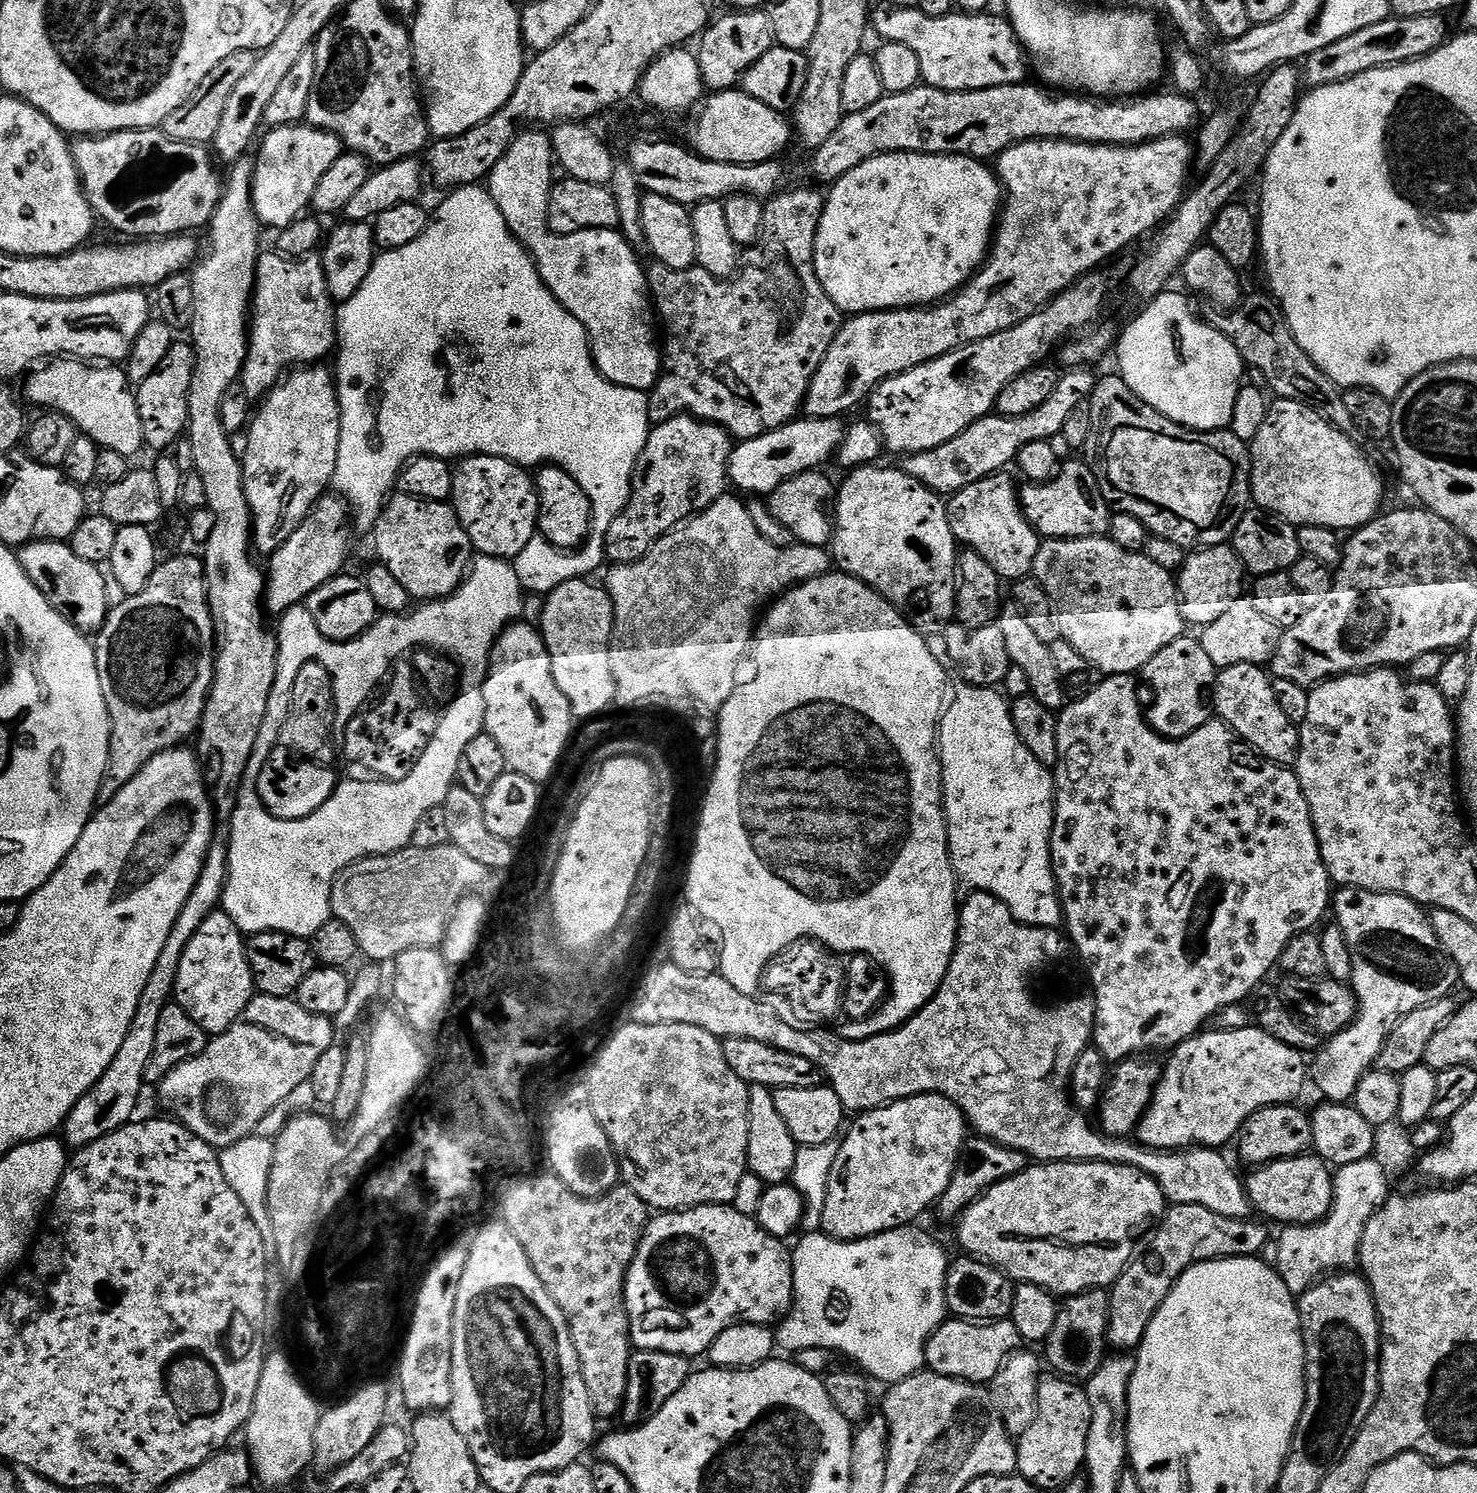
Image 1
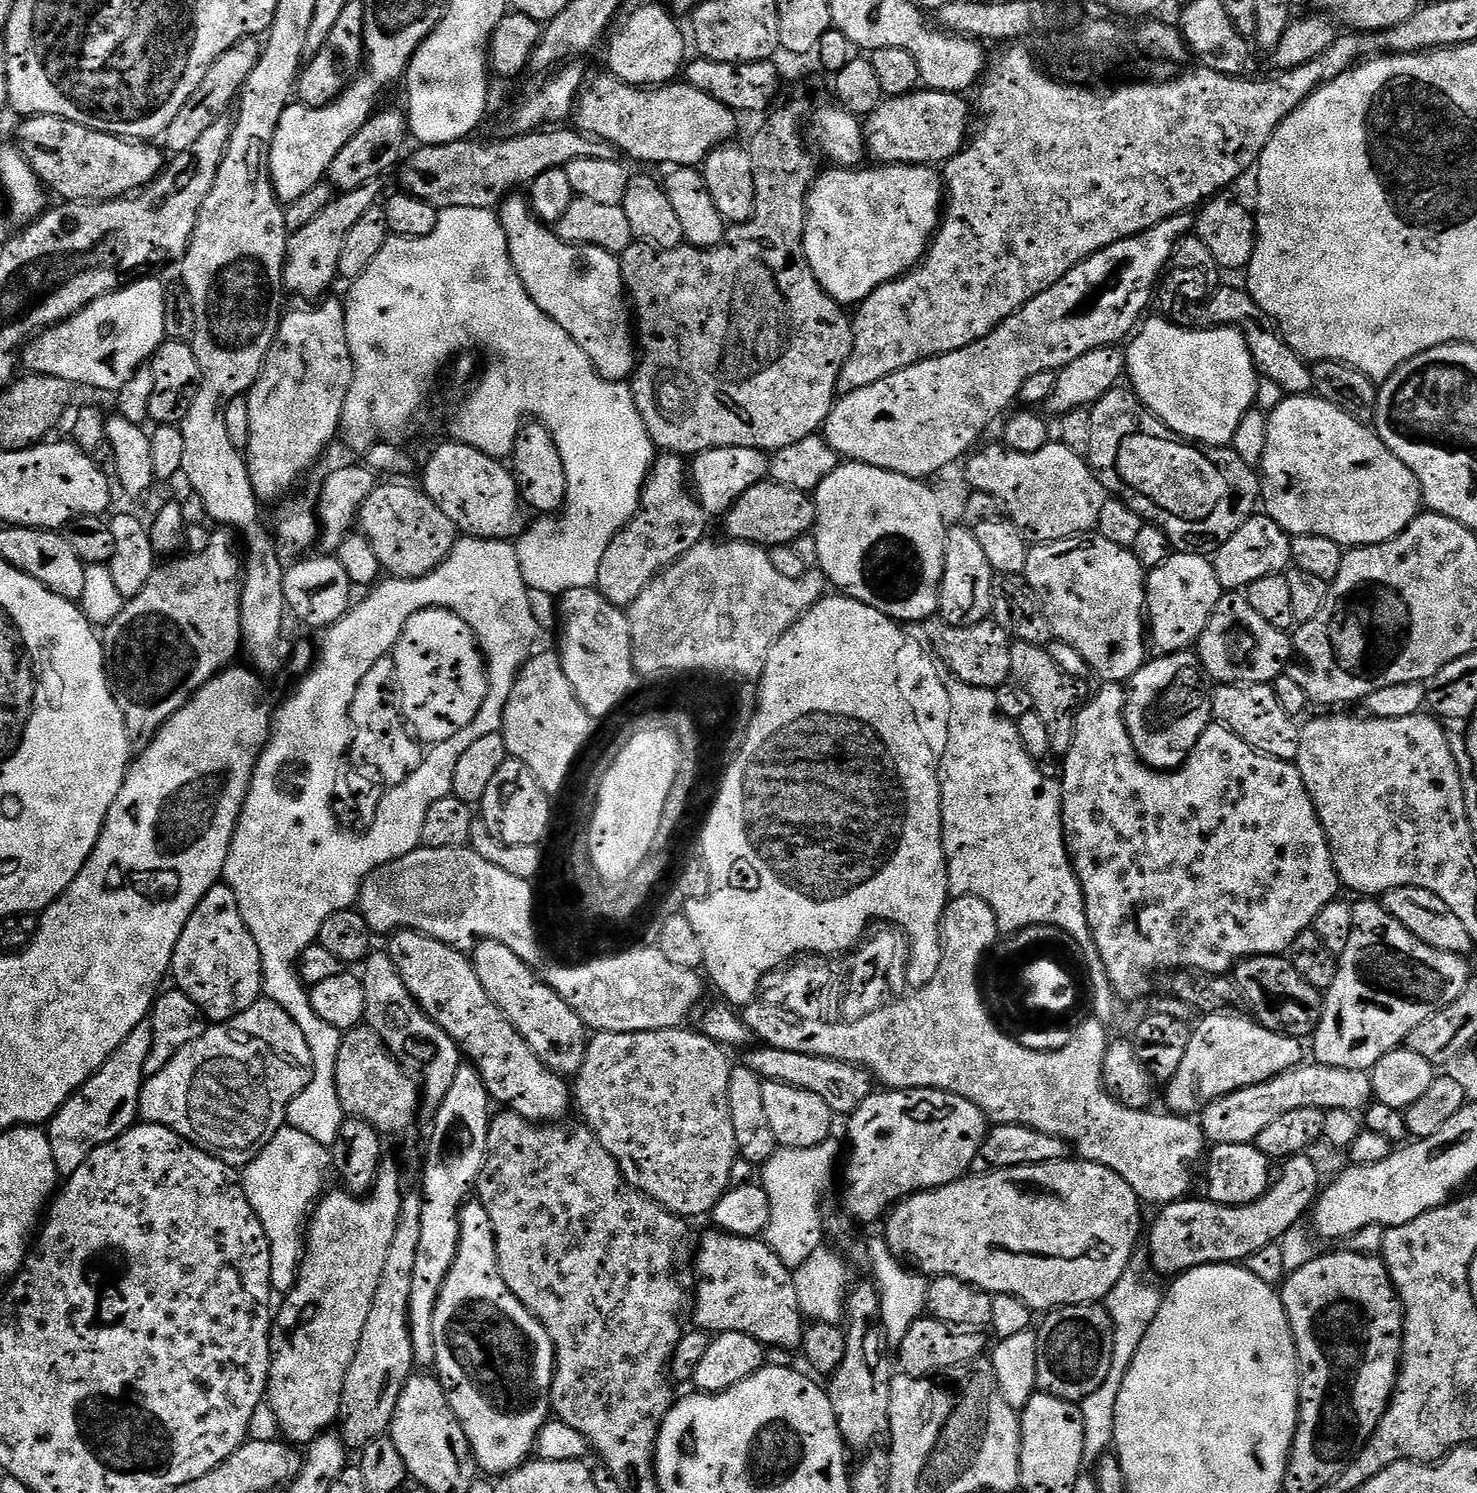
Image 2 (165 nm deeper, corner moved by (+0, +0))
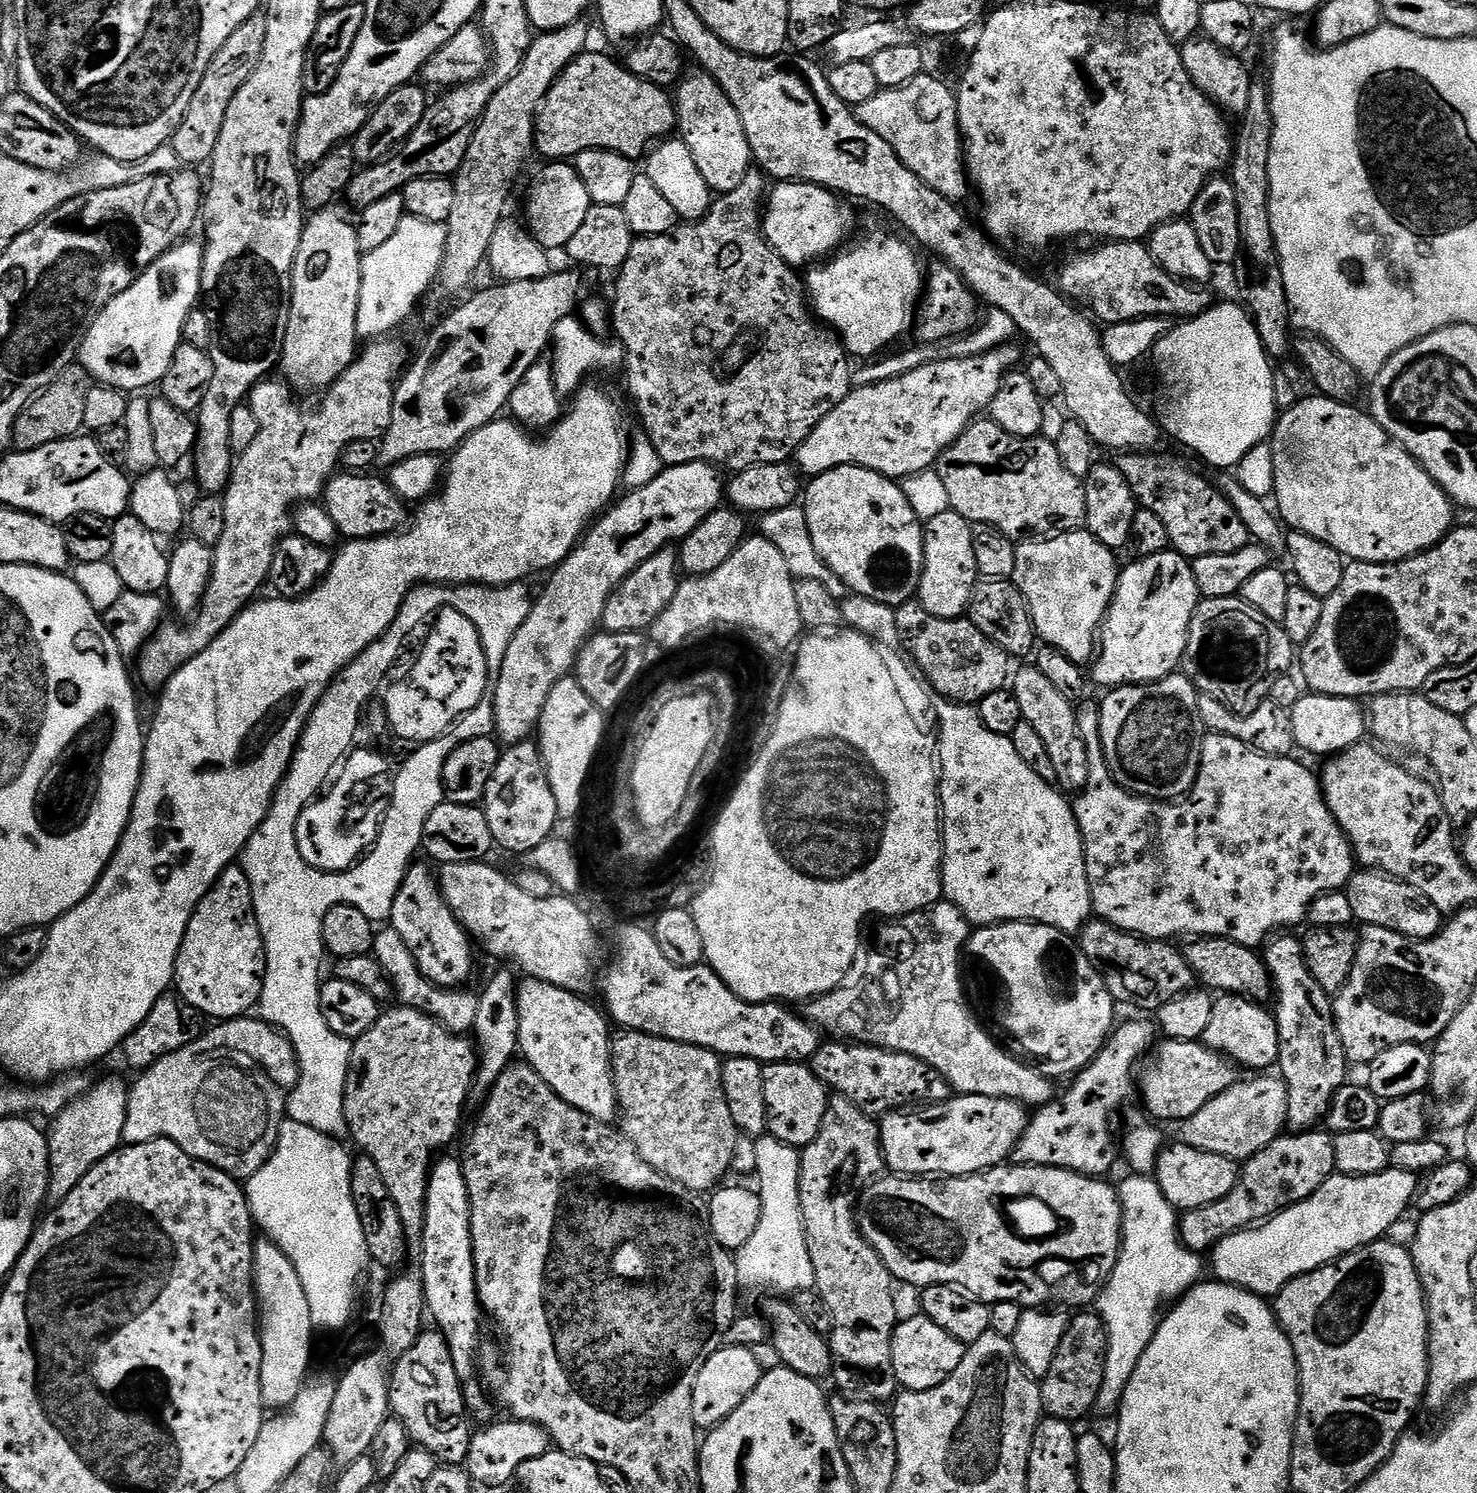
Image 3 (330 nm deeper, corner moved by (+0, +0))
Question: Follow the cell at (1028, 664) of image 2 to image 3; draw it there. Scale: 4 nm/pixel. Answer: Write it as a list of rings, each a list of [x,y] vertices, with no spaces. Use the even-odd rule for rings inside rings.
[[[1035,666],[1015,669],[1010,680],[1010,691],[1018,698],[1018,707],[1022,710],[1022,718],[1034,726],[1034,731],[1041,736],[1054,761],[1054,770],[1058,774],[1058,785],[1065,793],[1079,794],[1086,786],[1092,771],[1088,765],[1088,751],[1080,738],[1076,708],[1073,701],[1063,696],[1058,689],[1042,675],[1042,670]]]

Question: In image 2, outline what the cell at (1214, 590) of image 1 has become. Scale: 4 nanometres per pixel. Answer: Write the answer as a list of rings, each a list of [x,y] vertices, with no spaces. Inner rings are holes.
[[[1173,551],[1160,568],[1153,568],[1147,573],[1146,583],[1146,624],[1150,629],[1151,647],[1153,644],[1160,654],[1191,649],[1199,641],[1202,630],[1206,630],[1222,595],[1211,559],[1198,552]]]

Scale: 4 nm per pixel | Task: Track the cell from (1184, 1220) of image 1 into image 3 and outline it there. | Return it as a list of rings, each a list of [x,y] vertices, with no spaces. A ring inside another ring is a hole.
[[[1309,1130],[1281,1134],[1270,1142],[1270,1146],[1258,1150],[1258,1154],[1243,1161],[1240,1180],[1234,1186],[1234,1190],[1230,1190],[1230,1194],[1226,1194],[1226,1198],[1201,1208],[1195,1208],[1180,1216],[1180,1240],[1191,1252],[1207,1253],[1215,1248],[1218,1242],[1222,1242],[1222,1238],[1235,1232],[1241,1232],[1243,1228],[1251,1228],[1267,1220],[1270,1216],[1277,1216],[1282,1209],[1310,1198],[1310,1194],[1314,1194],[1314,1190],[1318,1190],[1318,1186],[1325,1184],[1335,1172],[1334,1139],[1327,1131]]]

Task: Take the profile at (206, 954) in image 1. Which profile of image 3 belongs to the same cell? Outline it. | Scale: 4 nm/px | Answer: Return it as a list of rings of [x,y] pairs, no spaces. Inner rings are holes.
[[[233,866],[224,869],[222,875],[214,882],[212,889],[198,902],[196,913],[186,926],[186,934],[182,938],[182,946],[176,959],[175,991],[190,1006],[198,1009],[205,1018],[223,1022],[239,1020],[247,1017],[248,1012],[257,1007],[262,994],[262,986],[266,978],[266,950],[260,927],[256,921],[254,898],[250,890],[250,878],[246,878],[243,867]]]

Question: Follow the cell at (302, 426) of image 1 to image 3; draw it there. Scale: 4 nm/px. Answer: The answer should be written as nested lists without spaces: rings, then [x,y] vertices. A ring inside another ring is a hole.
[[[340,206],[323,208],[311,213],[304,221],[302,238],[298,246],[298,254],[292,267],[292,290],[294,299],[290,302],[290,318],[286,326],[284,353],[280,355],[279,371],[283,379],[297,393],[323,393],[331,388],[332,383],[356,361],[358,355],[358,298],[362,290],[362,270],[360,262],[362,253],[358,246],[356,225],[344,217]]]

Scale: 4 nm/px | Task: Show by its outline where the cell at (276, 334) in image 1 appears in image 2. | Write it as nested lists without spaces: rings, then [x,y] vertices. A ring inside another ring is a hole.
[[[375,187],[359,188],[353,192],[342,192],[337,195],[335,200],[330,202],[330,206],[326,206],[326,210],[322,210],[319,218],[313,218],[303,230],[291,233],[288,238],[288,257],[284,263],[284,286],[289,293],[292,292],[296,296],[301,296],[301,301],[316,302],[325,295],[324,292],[331,286],[340,276],[340,267],[338,266],[338,258],[342,258],[342,246],[346,243],[346,234],[350,234],[350,228],[357,225],[362,219],[362,214],[366,214],[366,210],[370,210],[377,203]]]

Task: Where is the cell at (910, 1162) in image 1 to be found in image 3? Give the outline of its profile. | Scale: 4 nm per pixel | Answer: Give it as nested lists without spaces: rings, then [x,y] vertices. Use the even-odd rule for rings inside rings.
[[[959,1094],[939,1102],[928,1102],[923,1106],[888,1112],[878,1120],[884,1163],[893,1173],[909,1178],[973,1176],[976,1172],[1003,1165],[1011,1157],[1018,1138],[1022,1138],[1026,1130],[1029,1115],[1029,1109],[1017,1100]]]

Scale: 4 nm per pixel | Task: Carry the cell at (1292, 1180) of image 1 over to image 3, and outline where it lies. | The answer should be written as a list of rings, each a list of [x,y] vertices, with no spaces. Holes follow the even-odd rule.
[[[1177,1142],[1173,1148],[1168,1146],[1161,1151],[1154,1175],[1158,1186],[1162,1186],[1162,1194],[1166,1194],[1166,1202],[1170,1202],[1177,1213],[1183,1214],[1226,1198],[1226,1194],[1230,1194],[1240,1180],[1240,1169],[1237,1161],[1222,1154],[1210,1154],[1206,1150]]]

